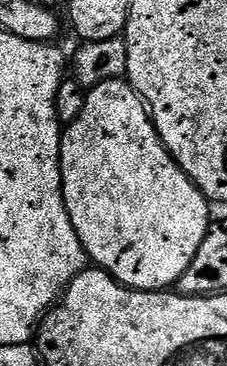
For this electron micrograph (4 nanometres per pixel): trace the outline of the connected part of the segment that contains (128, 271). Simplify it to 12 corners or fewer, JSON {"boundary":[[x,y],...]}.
{"boundary":[[127,80],[61,132],[64,202],[93,266],[179,282],[210,202]]}

